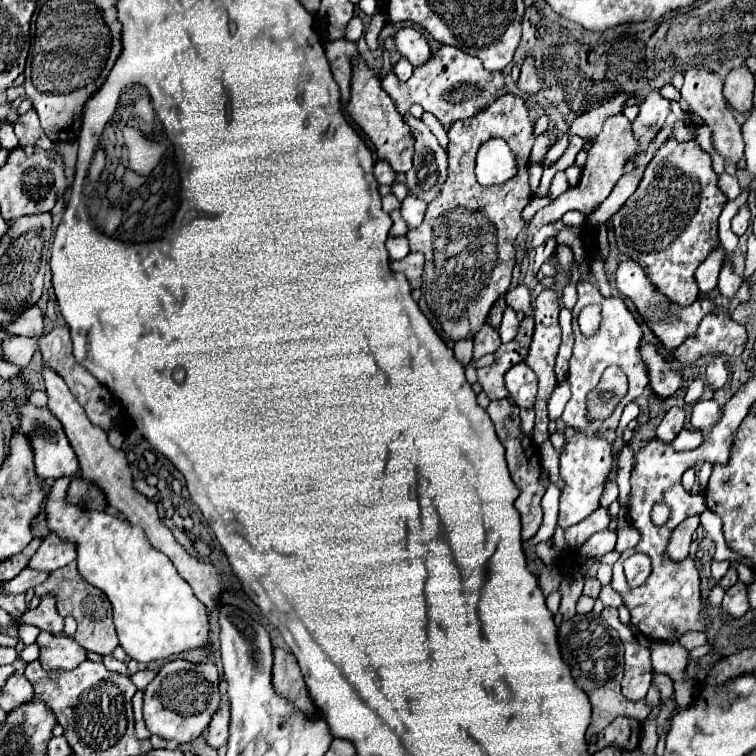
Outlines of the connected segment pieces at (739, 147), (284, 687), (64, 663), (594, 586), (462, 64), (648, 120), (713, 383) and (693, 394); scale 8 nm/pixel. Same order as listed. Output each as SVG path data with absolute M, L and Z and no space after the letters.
M688 69L686 71L686 77L684 77L684 85L680 89L682 97L688 101L690 109L712 129L714 133L714 145L718 149L718 153L726 159L732 159L734 163L738 163L744 155L744 141L742 141L742 131L740 131L740 125L736 123L724 95L722 95L722 79L712 73L712 71L706 71L706 69Z
M274 649L274 687L288 701L292 701L298 709L302 709L308 717L318 715L318 711L308 695L308 689L304 685L298 661L290 651Z
M41 631L36 643L41 649L39 660L46 671L70 671L86 659L86 651L72 637Z
M584 577L584 595L588 595L588 597L598 597L598 593L600 593L600 581L596 579L596 577Z
M440 47L438 53L432 55L428 63L416 67L412 77L406 83L400 83L394 73L390 73L382 81L384 91L394 99L396 109L400 115L406 115L414 103L422 105L424 111L432 113L442 125L452 125L458 119L472 117L480 113L486 105L490 105L504 87L502 73L492 73L482 67L478 57L466 55L456 47Z
M658 89L654 93L650 93L640 103L640 115L632 125L634 135L636 135L638 143L640 143L640 151L644 151L650 145L650 141L654 139L654 135L660 131L668 111L670 111L670 101L664 99Z
M714 357L712 363L710 363L708 369L706 369L706 385L708 385L712 391L716 391L716 389L724 387L726 379L728 379L728 371L726 371L724 359L722 359L722 357Z
M694 380L687 388L687 392L684 397L684 402L686 404L693 404L695 403L702 394L704 393L705 390L705 383L700 380Z

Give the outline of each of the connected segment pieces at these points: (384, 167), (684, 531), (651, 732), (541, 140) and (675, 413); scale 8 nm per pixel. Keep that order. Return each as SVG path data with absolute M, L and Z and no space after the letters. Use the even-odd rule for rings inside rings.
M378 161L378 163L374 165L374 177L376 177L376 181L378 181L378 183L392 185L392 183L394 183L396 173L394 173L394 169L392 169L386 161Z
M688 517L686 521L682 521L674 529L672 539L668 543L668 555L674 561L682 561L684 557L688 557L688 549L690 549L690 543L692 543L692 533L698 529L698 525L700 525L698 517Z
M646 719L642 723L642 737L640 737L640 749L644 753L654 753L658 743L658 733L656 733L656 721L654 719Z
M547 132L542 133L535 139L532 151L530 153L530 162L533 162L533 164L538 164L547 151L548 142L549 134Z
M672 407L672 409L664 415L662 423L658 425L658 429L656 429L656 439L658 439L658 441L664 441L664 443L670 443L670 441L682 431L684 417L686 417L686 415L684 415L682 409Z

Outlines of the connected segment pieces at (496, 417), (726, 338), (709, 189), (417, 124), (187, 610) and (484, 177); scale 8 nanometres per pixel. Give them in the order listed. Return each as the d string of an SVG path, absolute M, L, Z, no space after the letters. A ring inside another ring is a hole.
M500 399L500 401L490 401L488 405L488 415L496 427L496 435L502 441L504 449L506 449L506 461L508 461L508 469L510 469L510 477L512 481L518 485L520 489L520 497L516 499L516 509L522 515L522 539L528 541L530 537L536 535L536 531L540 529L542 523L542 507L540 507L540 499L544 495L544 485L540 485L540 473L542 473L542 465L540 465L540 449L534 443L532 437L524 435L520 429L520 417L518 417L518 409L508 401L508 399Z
M728 313L706 315L698 325L698 331L690 335L678 349L670 351L684 367L694 365L700 357L710 353L722 353L738 357L746 345L746 329L730 319Z
M668 139L646 167L638 189L612 217L612 231L616 231L616 245L620 251L634 259L644 269L648 279L660 289L660 293L678 305L690 305L698 299L700 291L698 283L694 281L694 271L718 245L718 217L728 199L716 187L716 181L718 175L712 169L712 159L706 151L700 149L696 141L678 143Z
M406 115L404 121L414 135L414 161L406 173L406 185L412 195L432 201L446 181L446 151L420 119Z
M70 477L56 479L44 501L44 515L50 533L76 545L76 565L80 577L98 587L114 609L114 625L120 647L138 663L150 663L198 649L208 643L206 607L180 577L172 561L154 549L140 527L104 511L86 511L66 501Z
M493 138L486 141L476 157L476 179L480 185L506 183L518 173L516 156L506 141Z

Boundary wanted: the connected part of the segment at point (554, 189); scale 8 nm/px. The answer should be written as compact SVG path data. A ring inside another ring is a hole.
M560 171L560 173L554 175L554 179L552 179L552 183L550 183L548 199L556 199L556 197L562 195L566 189L568 189L568 181L566 181L566 175Z

